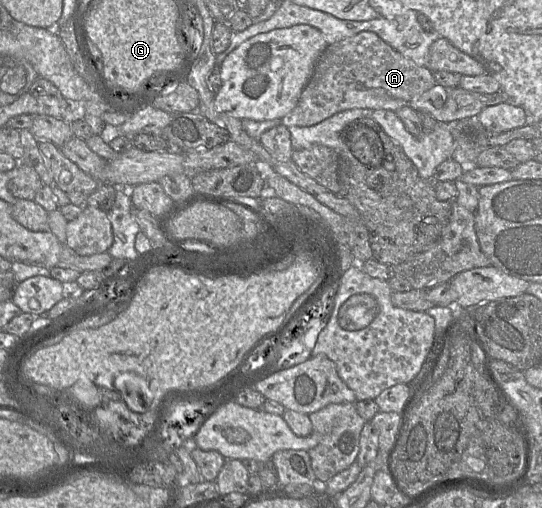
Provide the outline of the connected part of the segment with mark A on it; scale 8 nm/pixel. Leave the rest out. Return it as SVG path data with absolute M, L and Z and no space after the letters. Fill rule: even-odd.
M363 31L326 47L316 62L298 104L281 118L281 123L286 127L307 127L347 109L397 111L405 106L425 111L438 122L450 123L476 118L484 108L500 103L510 103L509 96L501 90L493 94L482 94L459 86L444 87L438 84L429 68L418 66L404 57L376 33Z

